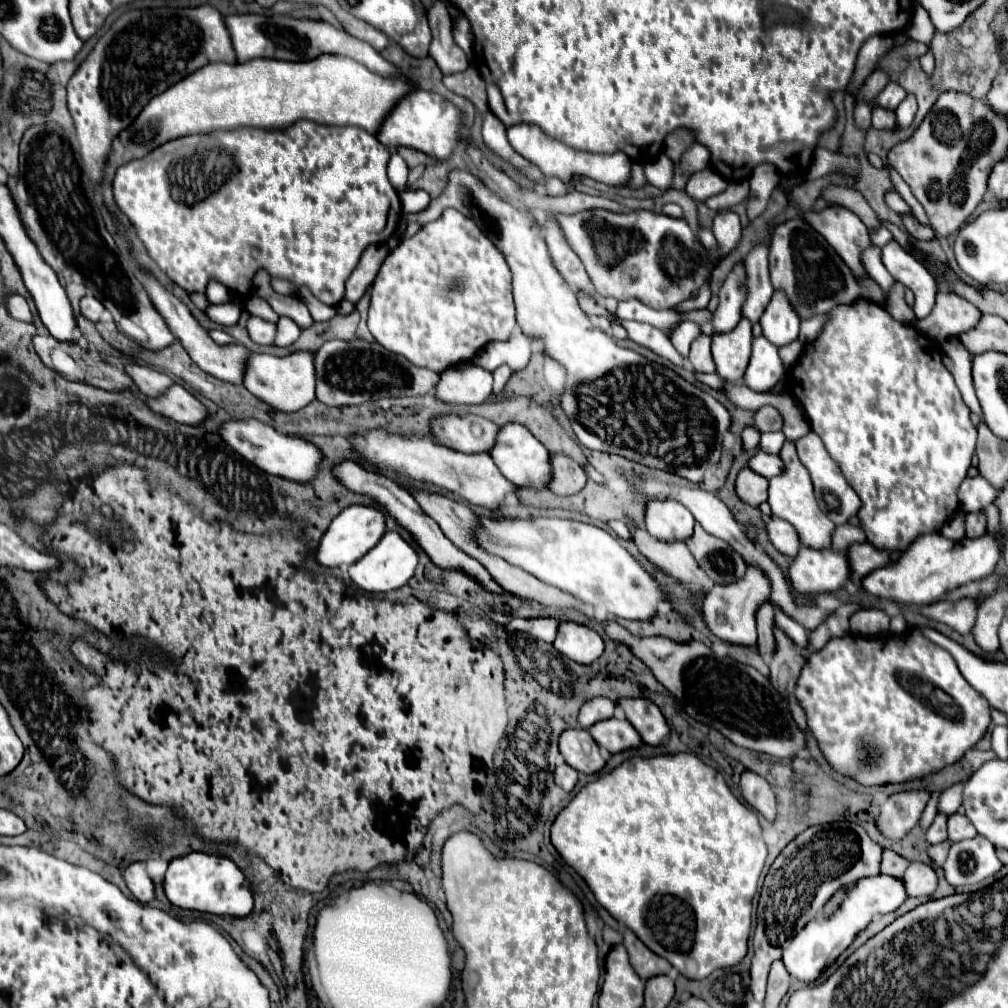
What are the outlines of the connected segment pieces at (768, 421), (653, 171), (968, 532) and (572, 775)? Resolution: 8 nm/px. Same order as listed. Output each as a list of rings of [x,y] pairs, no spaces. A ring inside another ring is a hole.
[[[761,407],[761,409],[755,413],[753,427],[755,427],[759,433],[781,431],[781,429],[783,429],[783,419],[781,419],[779,411],[775,411],[775,407]]]
[[[659,154],[652,162],[644,166],[644,173],[649,184],[662,190],[670,189],[675,163],[665,154]]]
[[[965,513],[965,536],[975,539],[987,531],[987,521],[985,515],[979,513]]]
[[[563,763],[563,765],[559,765],[557,767],[557,771],[555,771],[555,783],[563,789],[563,791],[573,791],[573,787],[577,785],[577,771],[573,769],[573,767],[569,767],[567,763]]]

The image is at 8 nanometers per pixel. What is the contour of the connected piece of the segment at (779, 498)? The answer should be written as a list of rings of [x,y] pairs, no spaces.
[[[785,441],[783,451],[779,455],[785,461],[785,471],[783,471],[783,475],[769,479],[769,505],[771,505],[773,515],[791,523],[799,535],[799,541],[805,547],[829,549],[831,547],[831,535],[835,531],[835,523],[831,519],[827,519],[827,515],[823,515],[823,511],[819,509],[815,495],[813,495],[811,477],[807,475],[807,469],[799,463],[795,445],[791,441]]]

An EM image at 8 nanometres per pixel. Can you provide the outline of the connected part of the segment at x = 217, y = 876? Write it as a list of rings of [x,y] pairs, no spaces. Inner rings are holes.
[[[189,853],[169,863],[169,871],[163,881],[163,889],[169,901],[181,909],[201,911],[211,915],[229,915],[245,917],[253,909],[253,895],[247,887],[247,879],[241,869],[227,857],[207,855],[207,853]]]

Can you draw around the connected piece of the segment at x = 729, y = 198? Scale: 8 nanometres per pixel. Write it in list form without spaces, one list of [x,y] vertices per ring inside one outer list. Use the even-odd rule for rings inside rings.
[[[741,181],[741,183],[731,183],[723,193],[713,195],[705,201],[705,205],[713,211],[725,211],[741,201],[745,201],[749,197],[749,183]]]

